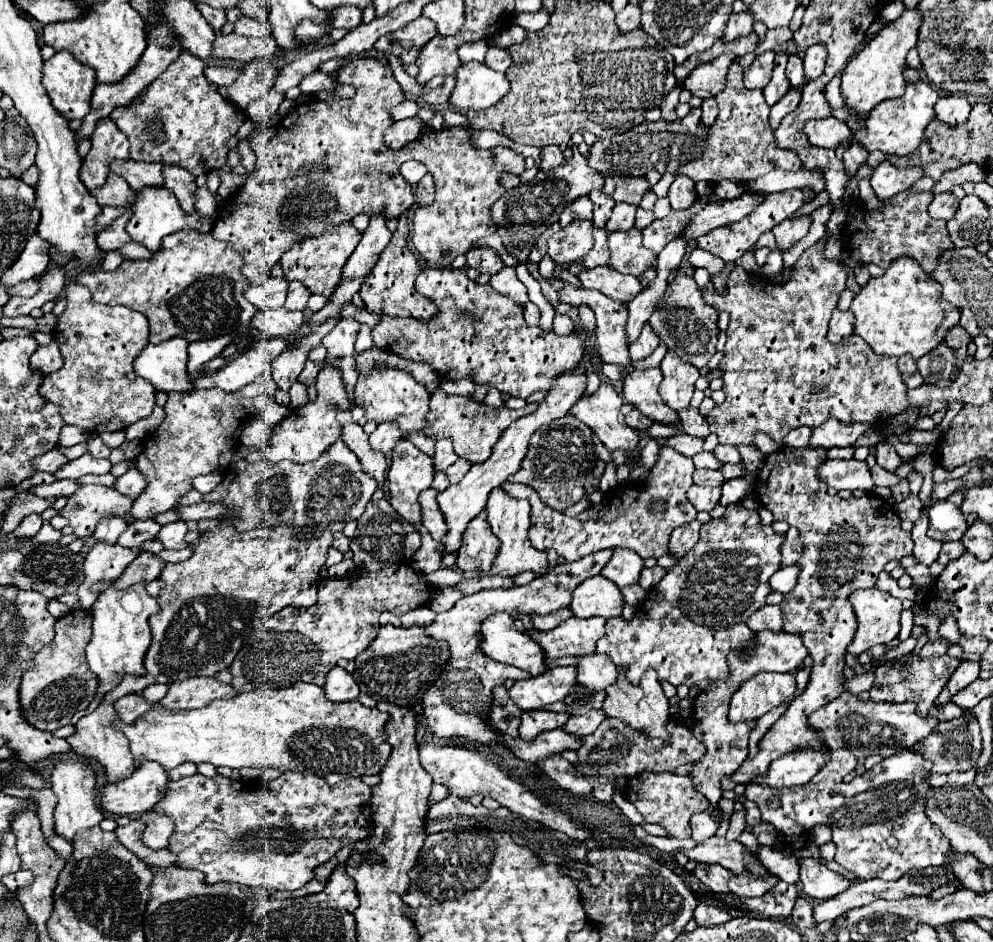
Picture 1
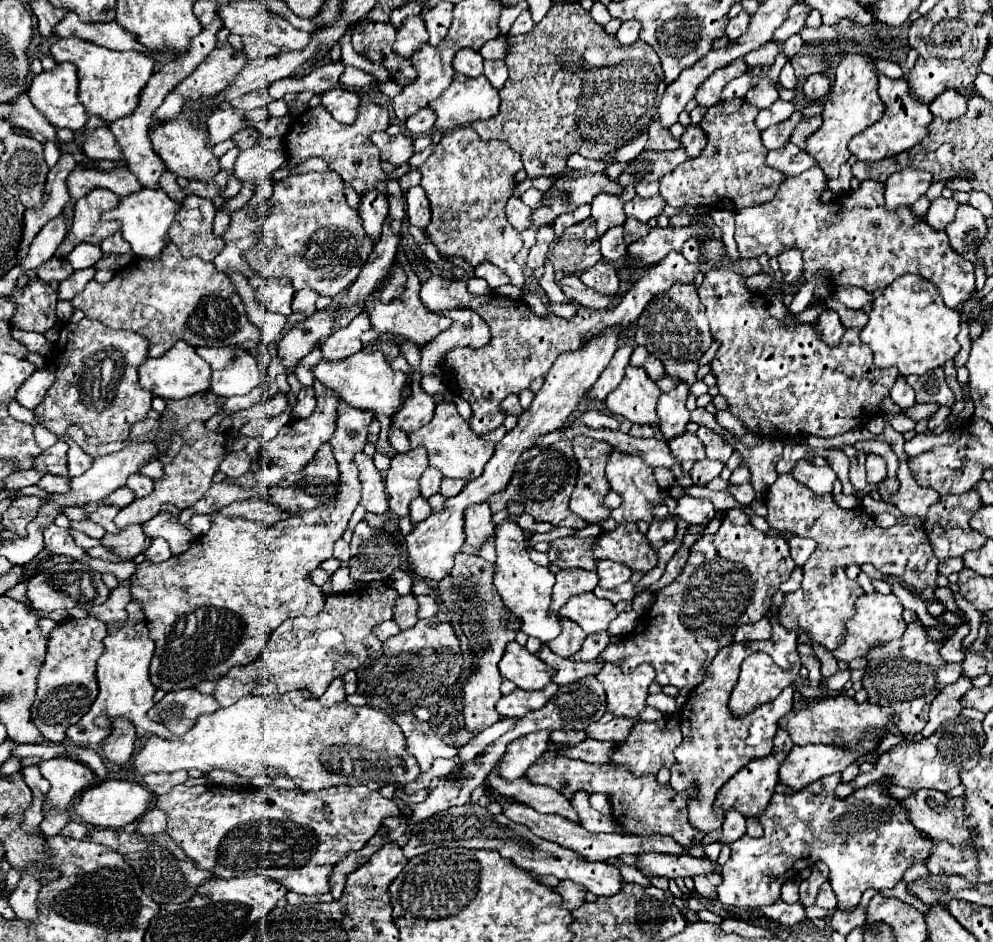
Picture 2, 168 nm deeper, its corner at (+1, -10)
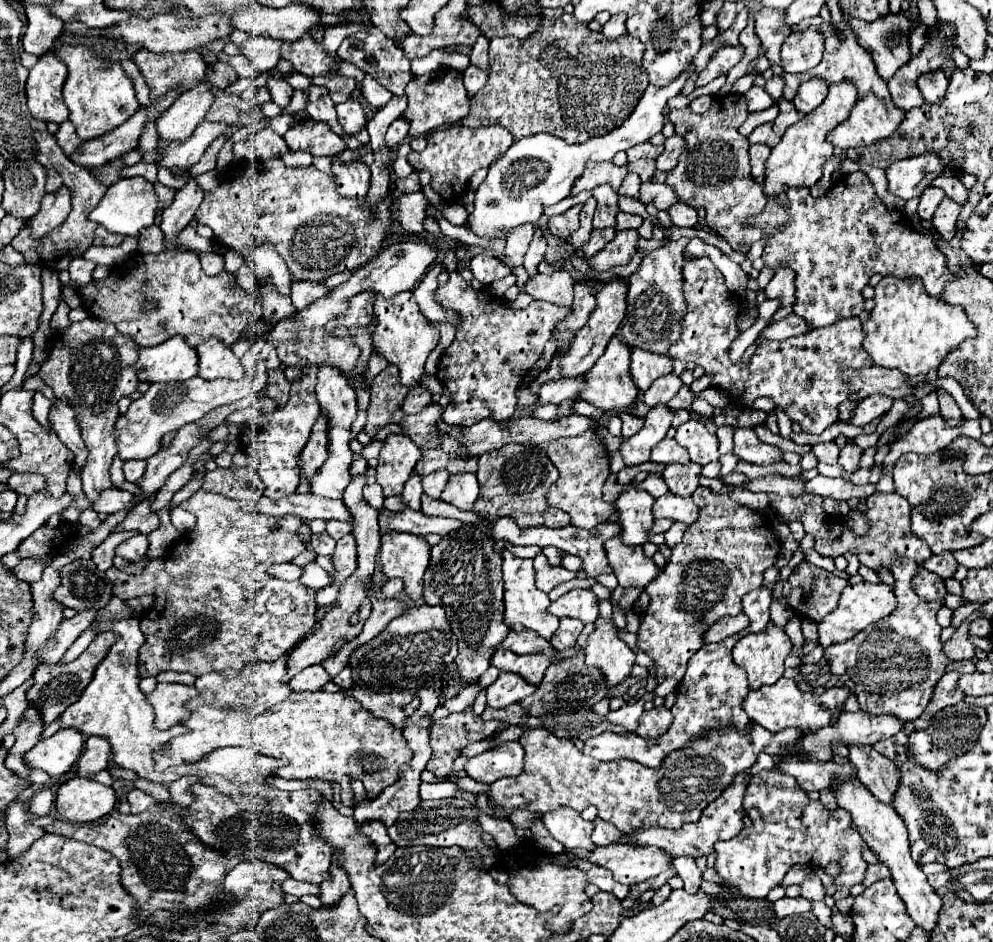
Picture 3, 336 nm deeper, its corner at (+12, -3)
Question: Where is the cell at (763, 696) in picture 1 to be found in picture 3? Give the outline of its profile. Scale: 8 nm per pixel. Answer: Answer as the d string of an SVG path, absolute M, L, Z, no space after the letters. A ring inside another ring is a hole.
M768 622L766 630L746 634L732 650L734 662L748 674L752 690L774 684L784 674L784 660L792 650L790 638L780 626Z

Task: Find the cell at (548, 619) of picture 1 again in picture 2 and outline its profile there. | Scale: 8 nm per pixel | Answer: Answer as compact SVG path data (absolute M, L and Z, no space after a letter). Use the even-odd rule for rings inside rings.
M559 617L561 621L561 635L555 637L553 641L549 641L549 649L559 655L559 657L569 657L573 653L577 653L583 645L583 639L587 637L585 631L575 623L575 621L569 621L565 617Z

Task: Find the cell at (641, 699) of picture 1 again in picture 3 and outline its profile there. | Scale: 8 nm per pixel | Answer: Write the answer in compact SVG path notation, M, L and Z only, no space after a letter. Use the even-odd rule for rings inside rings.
M598 616L594 626L594 632L588 636L586 664L600 668L608 686L616 686L630 674L634 666L634 652L618 638L618 630L612 620Z

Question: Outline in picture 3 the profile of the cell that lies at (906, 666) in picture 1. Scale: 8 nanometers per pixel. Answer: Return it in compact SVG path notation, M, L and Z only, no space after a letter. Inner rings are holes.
M892 558L892 576L896 580L894 594L900 600L896 610L860 630L854 638L846 642L836 642L824 648L824 658L830 664L832 674L848 674L856 688L860 710L868 714L894 714L904 722L916 720L932 698L934 686L952 662L942 652L940 624L936 622L936 612L944 606L938 602L920 600L912 588L912 578L918 572L918 564L910 558Z

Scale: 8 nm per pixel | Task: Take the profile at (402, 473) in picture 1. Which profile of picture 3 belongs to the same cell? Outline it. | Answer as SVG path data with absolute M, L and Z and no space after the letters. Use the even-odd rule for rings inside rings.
M388 434L378 454L376 466L376 482L382 486L384 496L402 494L404 482L410 478L420 458L420 448L410 438L406 438L406 434Z

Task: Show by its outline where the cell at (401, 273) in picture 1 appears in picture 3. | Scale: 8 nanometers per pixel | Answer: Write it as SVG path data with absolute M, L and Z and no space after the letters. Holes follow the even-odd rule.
M402 292L396 294L394 298L376 298L374 300L374 314L378 318L376 330L374 330L374 350L388 360L388 364L398 366L400 370L400 382L408 388L414 388L422 374L424 374L424 364L430 352L436 348L440 340L440 332L428 324L428 320L420 314L418 304L414 302L412 292Z

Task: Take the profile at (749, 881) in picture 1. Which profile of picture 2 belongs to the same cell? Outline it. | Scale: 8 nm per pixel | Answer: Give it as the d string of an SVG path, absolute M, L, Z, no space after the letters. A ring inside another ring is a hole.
M823 779L799 791L791 791L783 785L777 785L769 805L765 807L765 813L761 813L759 817L765 829L763 837L759 839L741 837L735 843L731 843L731 857L721 867L723 883L717 887L719 901L729 907L771 905L773 901L779 899L781 885L789 879L789 873L799 873L801 869L811 867L817 859L821 859L829 867L829 883L833 885L833 891L839 899L839 909L855 907L861 895L865 893L865 889L869 887L875 891L885 887L895 887L899 881L903 881L903 875L909 867L913 867L917 861L927 863L929 853L933 849L933 841L927 839L909 821L909 811L901 809L901 801L891 797L891 793L887 791L889 787L891 781L883 781L881 785L867 785L865 789L857 789L849 797L839 799L833 793L833 785L831 787L829 783L825 785Z

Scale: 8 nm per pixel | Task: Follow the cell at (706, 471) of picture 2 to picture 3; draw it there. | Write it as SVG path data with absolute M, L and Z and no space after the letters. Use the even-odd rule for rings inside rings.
M694 462L688 464L688 466L670 464L670 466L666 466L660 472L660 476L664 478L670 494L678 494L682 498L688 498L698 488L698 474L700 474L700 470L702 470L702 466L698 466Z

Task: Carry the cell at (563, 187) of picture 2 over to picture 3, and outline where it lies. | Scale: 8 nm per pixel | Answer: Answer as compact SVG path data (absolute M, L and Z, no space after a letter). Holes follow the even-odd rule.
M588 164L584 174L576 180L576 184L572 188L572 194L578 194L582 190L592 190L594 186L600 186L600 184L610 184L614 190L618 190L622 180L624 180L624 176L626 176L626 166Z

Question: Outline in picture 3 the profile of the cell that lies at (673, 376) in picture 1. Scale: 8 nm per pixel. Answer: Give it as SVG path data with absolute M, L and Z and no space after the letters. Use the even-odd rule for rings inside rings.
M660 404L656 408L650 408L650 412L646 416L646 422L644 422L644 428L638 434L634 434L632 438L622 442L620 454L624 458L624 464L626 466L646 464L652 448L666 436L672 418L674 416L672 416L668 406Z

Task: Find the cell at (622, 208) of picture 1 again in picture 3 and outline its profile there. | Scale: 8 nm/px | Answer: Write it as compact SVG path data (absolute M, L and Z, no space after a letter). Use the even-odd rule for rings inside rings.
M602 228L602 230L592 230L592 234L590 234L590 242L588 242L588 246L584 246L580 252L586 256L586 258L590 258L590 256L594 256L594 254L598 254L598 250L602 250L602 246L604 244L608 244L612 238L614 238L614 228Z

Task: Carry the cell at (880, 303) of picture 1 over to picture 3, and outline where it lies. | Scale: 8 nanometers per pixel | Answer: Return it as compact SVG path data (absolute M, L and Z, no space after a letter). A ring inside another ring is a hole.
M884 276L876 286L874 302L876 306L864 324L864 348L876 366L896 368L906 376L928 374L944 362L948 352L958 348L966 338L976 336L976 328L964 310L928 296L920 280L908 282Z

